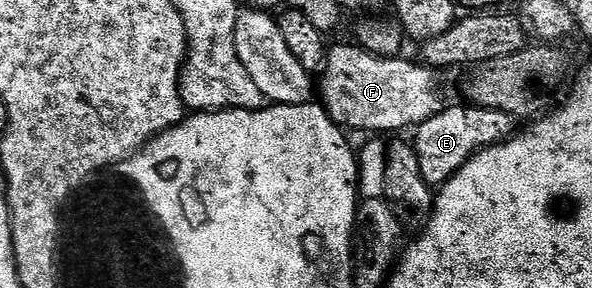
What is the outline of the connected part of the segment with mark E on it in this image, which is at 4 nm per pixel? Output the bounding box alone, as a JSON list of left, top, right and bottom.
[414,103,514,187]

